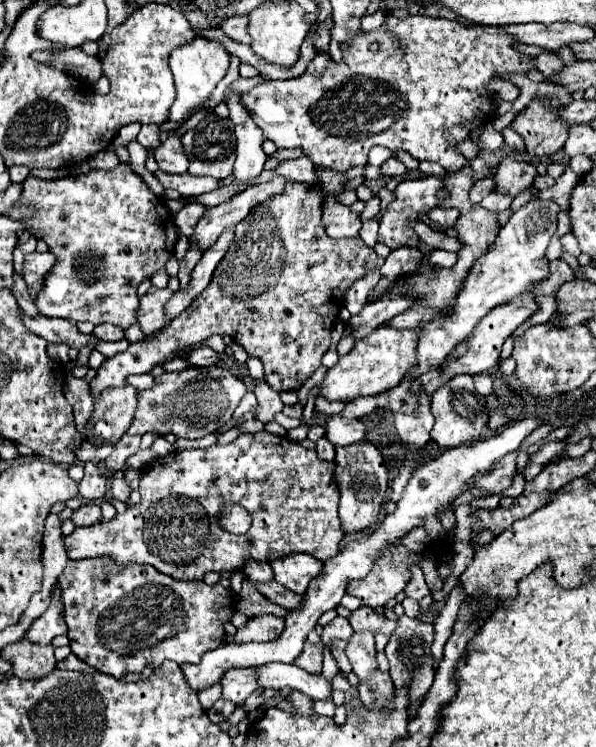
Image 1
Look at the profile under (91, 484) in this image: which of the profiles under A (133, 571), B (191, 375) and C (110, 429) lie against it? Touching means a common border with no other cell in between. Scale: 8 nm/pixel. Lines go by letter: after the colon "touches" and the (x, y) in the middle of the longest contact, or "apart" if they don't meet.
A: apart
B: touches (100, 473)
C: apart

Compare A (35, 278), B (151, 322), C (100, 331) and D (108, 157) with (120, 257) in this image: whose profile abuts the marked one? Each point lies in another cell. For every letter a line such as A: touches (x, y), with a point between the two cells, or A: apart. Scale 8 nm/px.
A: touches (48, 272)
B: touches (137, 310)
C: touches (112, 324)
D: touches (106, 169)

